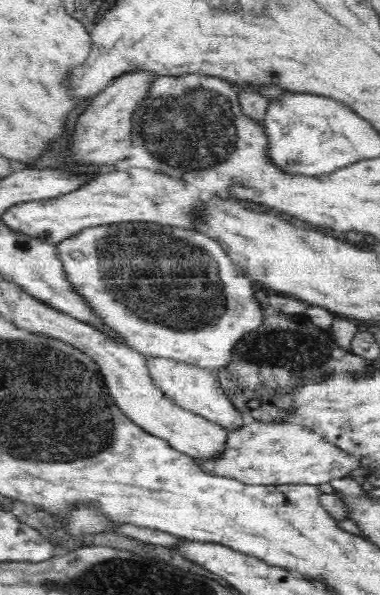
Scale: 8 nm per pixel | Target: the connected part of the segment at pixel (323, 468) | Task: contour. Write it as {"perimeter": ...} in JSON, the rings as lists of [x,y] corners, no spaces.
{"perimeter":[[[256,421],[234,431],[228,430],[225,440],[218,453],[207,458],[192,457],[193,463],[208,475],[226,477],[244,485],[316,487],[362,469],[361,460],[344,457],[326,439],[296,425]]]}

